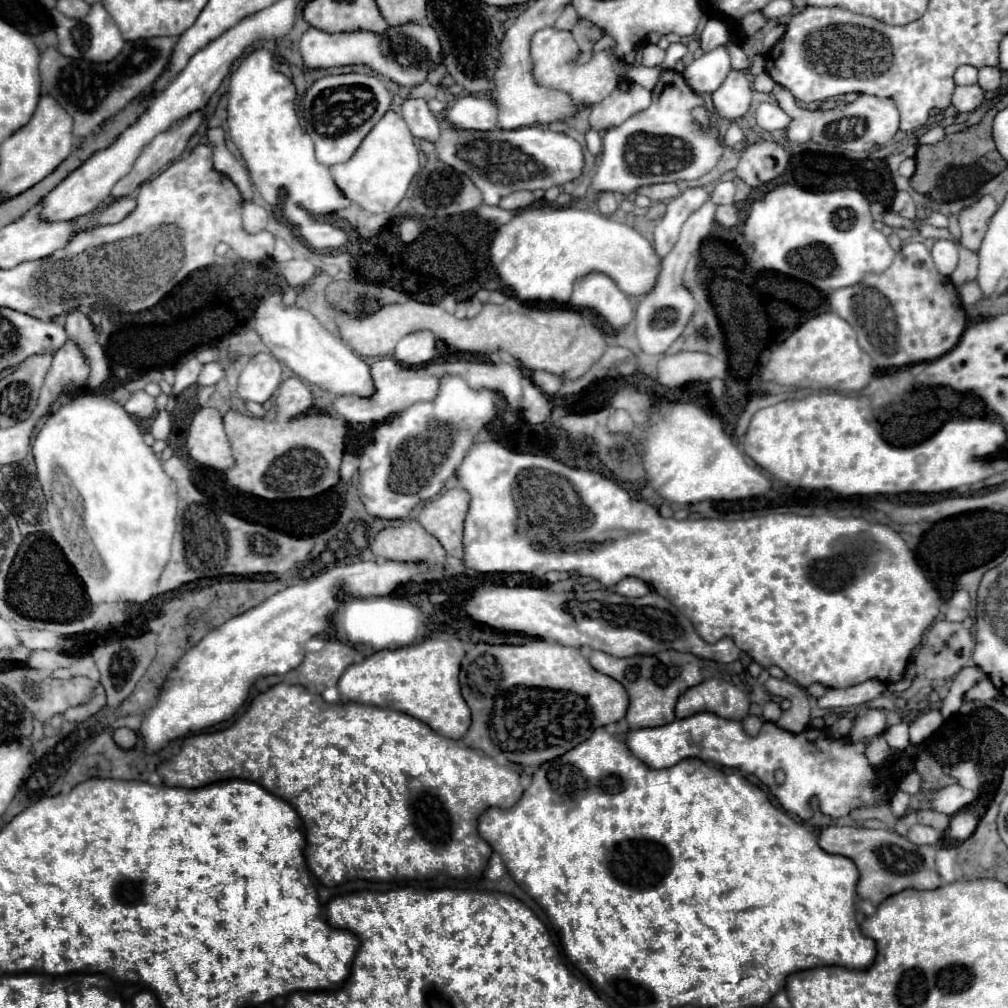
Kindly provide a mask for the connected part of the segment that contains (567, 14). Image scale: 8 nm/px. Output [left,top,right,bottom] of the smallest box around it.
[555,6,577,30]

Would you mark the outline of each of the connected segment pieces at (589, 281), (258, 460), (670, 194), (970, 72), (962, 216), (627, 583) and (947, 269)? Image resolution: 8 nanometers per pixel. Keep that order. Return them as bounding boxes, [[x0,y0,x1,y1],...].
[[571,272,633,330],[223,376,345,500],[637,184,679,202],[955,66,977,84],[959,196,997,250],[615,578,651,598],[933,240,957,276]]

